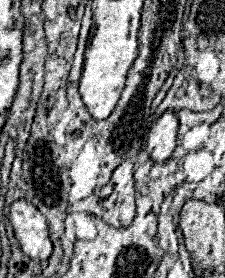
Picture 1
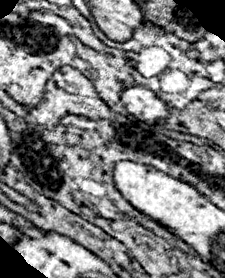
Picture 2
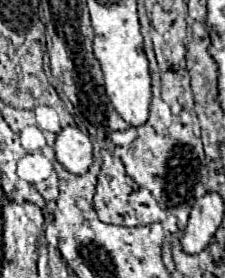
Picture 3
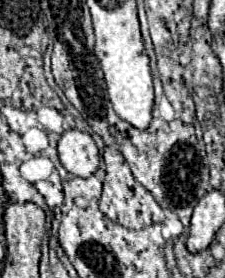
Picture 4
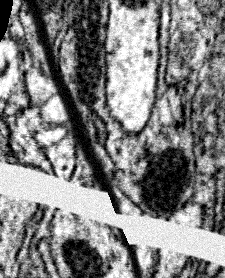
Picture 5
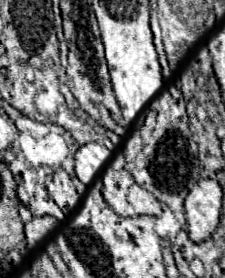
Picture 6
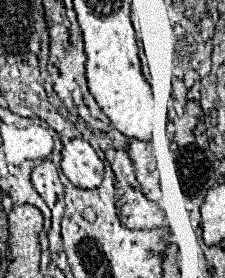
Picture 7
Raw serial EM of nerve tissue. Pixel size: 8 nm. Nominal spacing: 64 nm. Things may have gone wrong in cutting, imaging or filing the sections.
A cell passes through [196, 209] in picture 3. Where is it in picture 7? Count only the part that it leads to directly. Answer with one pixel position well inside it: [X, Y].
[220, 209]

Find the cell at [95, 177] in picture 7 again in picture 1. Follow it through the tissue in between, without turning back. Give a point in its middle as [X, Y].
[160, 139]

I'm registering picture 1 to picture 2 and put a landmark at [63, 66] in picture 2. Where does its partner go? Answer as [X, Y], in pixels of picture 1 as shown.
[128, 226]

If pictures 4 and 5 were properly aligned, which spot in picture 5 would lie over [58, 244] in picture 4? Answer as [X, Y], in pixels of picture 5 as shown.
[42, 237]

